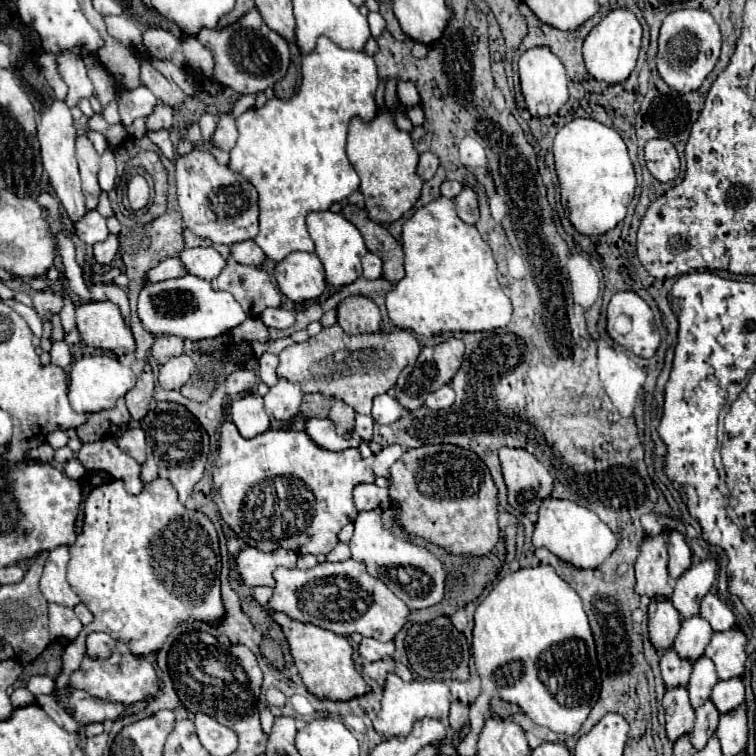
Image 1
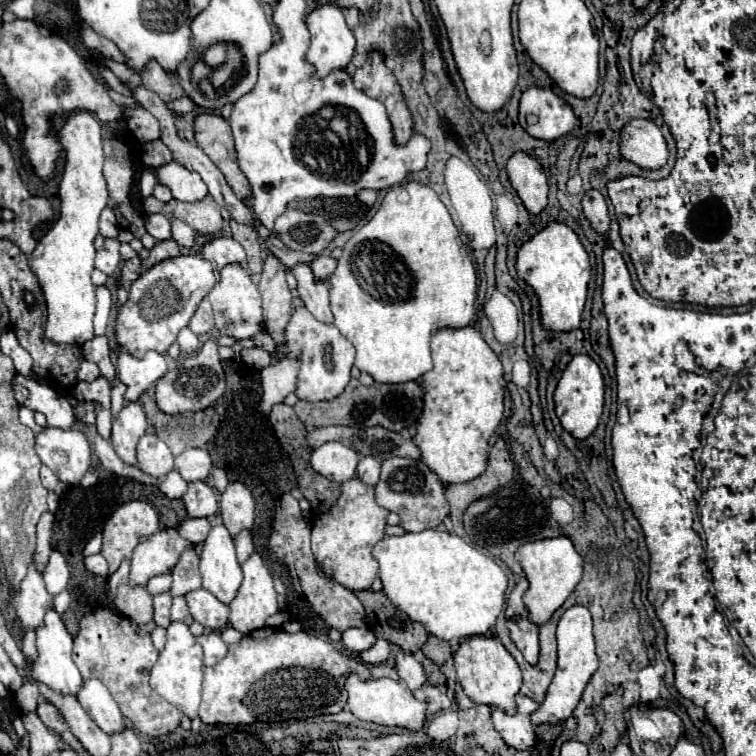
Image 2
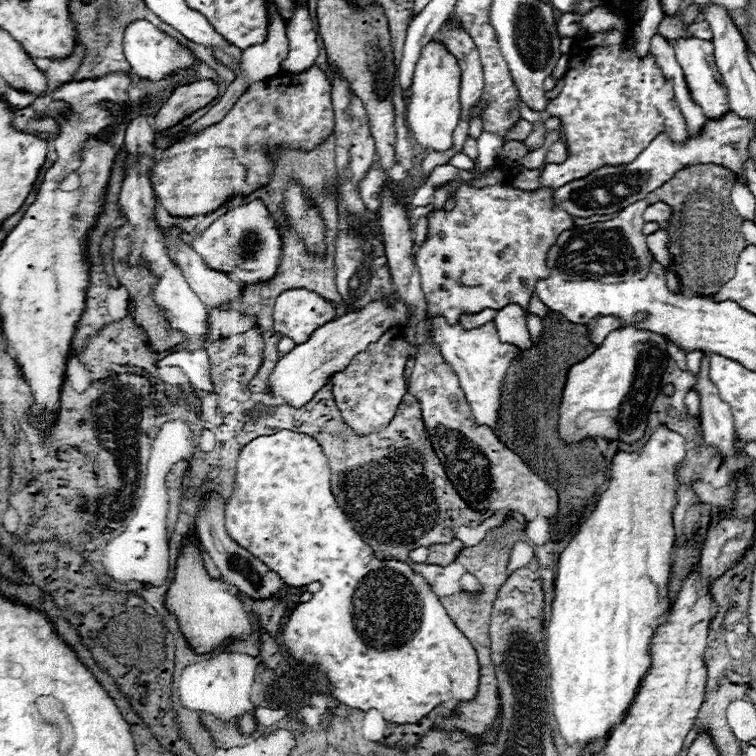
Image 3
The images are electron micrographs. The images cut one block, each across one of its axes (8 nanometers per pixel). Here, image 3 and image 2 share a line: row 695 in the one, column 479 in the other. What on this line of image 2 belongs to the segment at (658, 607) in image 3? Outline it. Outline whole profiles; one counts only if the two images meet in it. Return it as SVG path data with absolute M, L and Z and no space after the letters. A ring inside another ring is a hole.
M424 530L424 532L406 532L402 536L386 536L374 546L374 558L380 564L380 578L384 584L384 594L392 600L394 606L400 606L414 622L420 622L430 634L440 640L462 640L470 636L488 634L498 614L506 604L506 588L508 578L504 570L486 554L478 552L473 544L467 543L456 534L440 532L440 530Z

